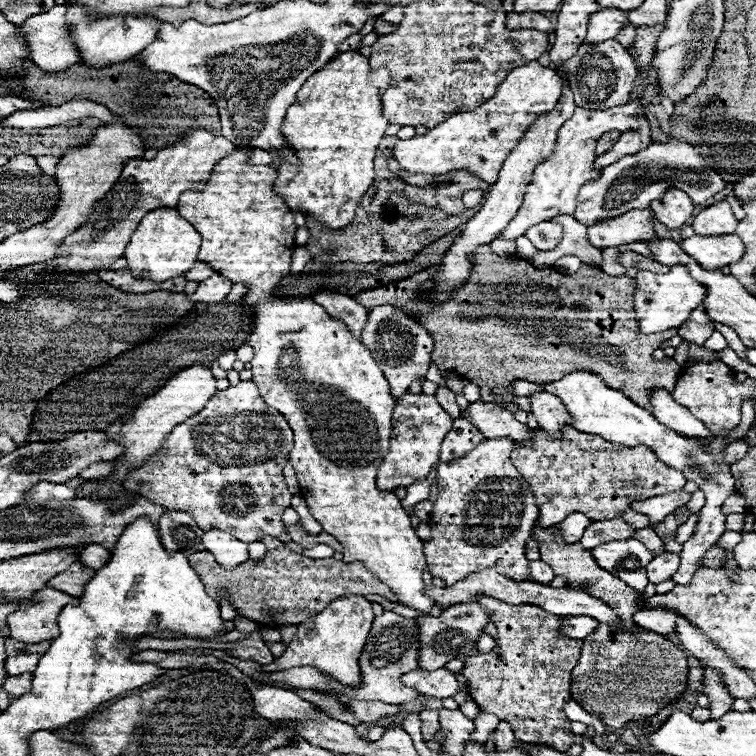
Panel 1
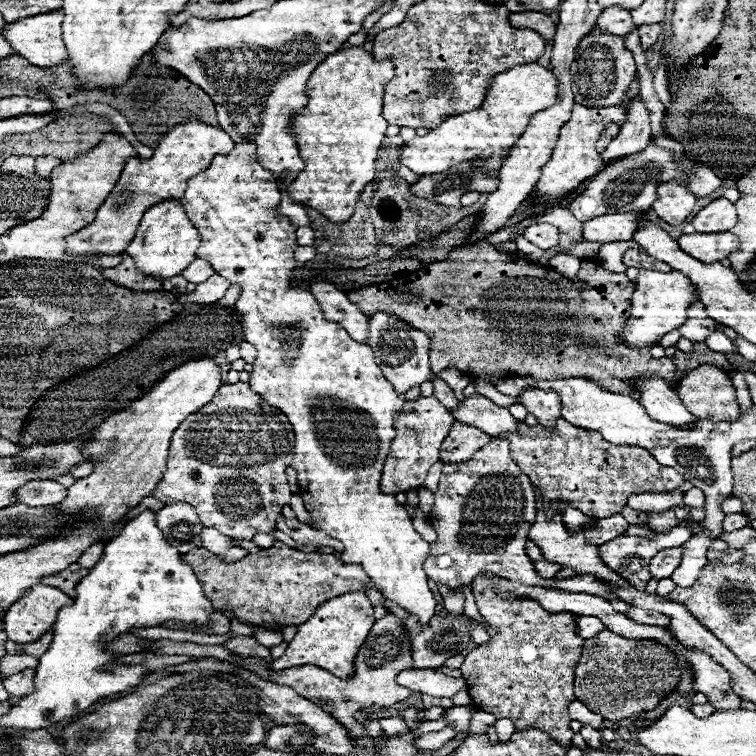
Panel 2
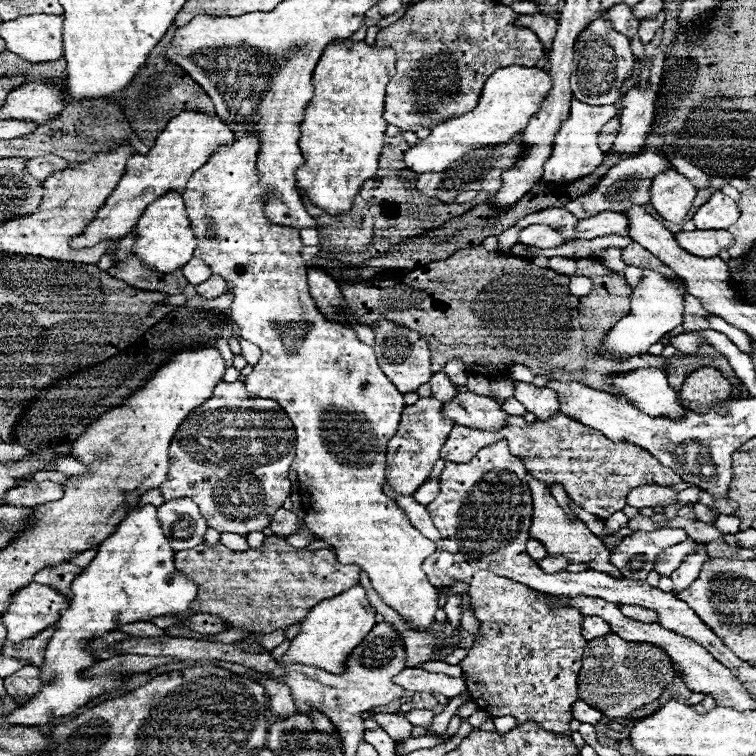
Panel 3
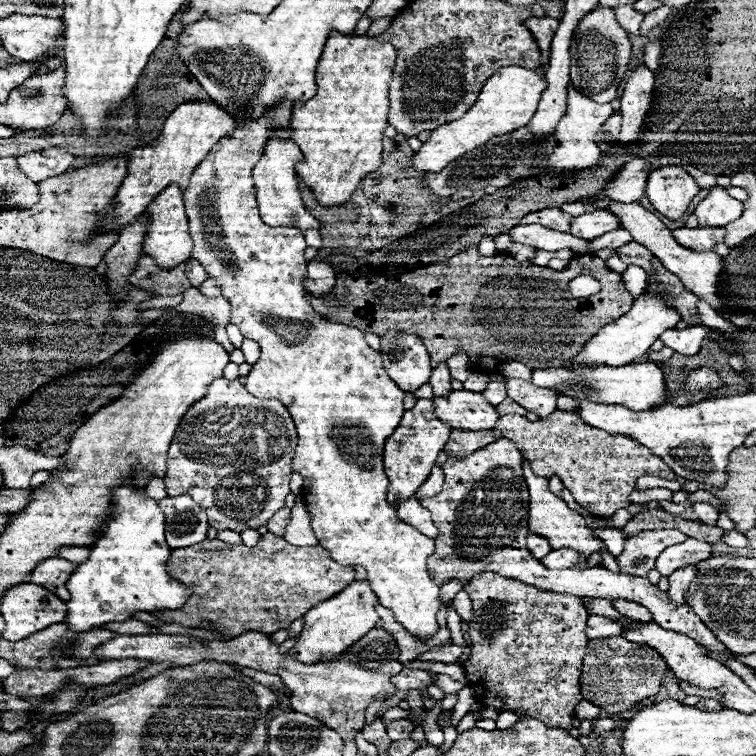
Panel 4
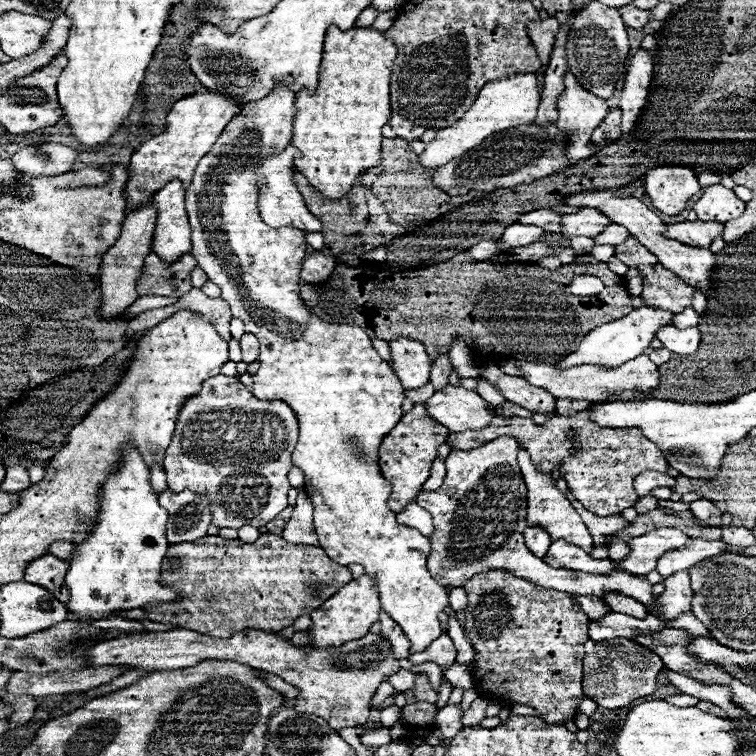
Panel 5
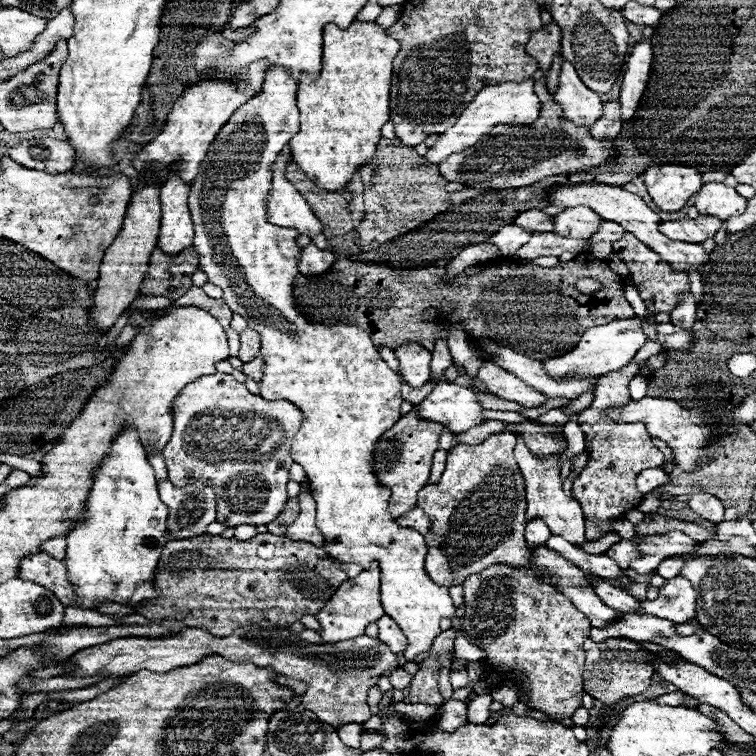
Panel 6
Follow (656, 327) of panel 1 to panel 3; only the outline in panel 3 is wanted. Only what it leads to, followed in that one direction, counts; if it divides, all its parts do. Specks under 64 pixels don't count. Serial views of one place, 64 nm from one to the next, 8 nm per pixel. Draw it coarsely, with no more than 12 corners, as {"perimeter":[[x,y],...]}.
{"perimeter":[[642,270],[602,350],[634,356],[682,324],[686,286]]}

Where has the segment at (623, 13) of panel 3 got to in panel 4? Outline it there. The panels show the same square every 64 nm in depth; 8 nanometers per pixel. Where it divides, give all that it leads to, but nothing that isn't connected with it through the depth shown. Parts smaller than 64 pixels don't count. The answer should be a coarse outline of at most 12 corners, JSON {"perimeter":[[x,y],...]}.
{"perimeter":[[630,4],[614,8],[620,28],[636,36],[644,14]]}

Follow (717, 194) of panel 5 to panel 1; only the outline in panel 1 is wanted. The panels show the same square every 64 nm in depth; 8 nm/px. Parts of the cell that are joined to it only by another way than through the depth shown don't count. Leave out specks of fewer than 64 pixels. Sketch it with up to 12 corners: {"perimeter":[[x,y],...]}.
{"perimeter":[[728,202],[694,216],[698,236],[734,234],[738,220]]}

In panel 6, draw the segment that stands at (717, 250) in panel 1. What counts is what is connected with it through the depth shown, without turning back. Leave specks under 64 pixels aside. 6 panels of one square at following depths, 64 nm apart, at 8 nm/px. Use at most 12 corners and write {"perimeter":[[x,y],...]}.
{"perimeter":[[714,216],[662,222],[670,240],[704,244],[720,230]]}

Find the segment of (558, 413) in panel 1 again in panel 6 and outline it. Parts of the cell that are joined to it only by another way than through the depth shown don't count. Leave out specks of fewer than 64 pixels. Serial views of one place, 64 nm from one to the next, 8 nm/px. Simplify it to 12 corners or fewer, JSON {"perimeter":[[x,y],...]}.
{"perimeter":[[484,362],[478,378],[502,400],[538,408],[548,400],[514,374]]}

